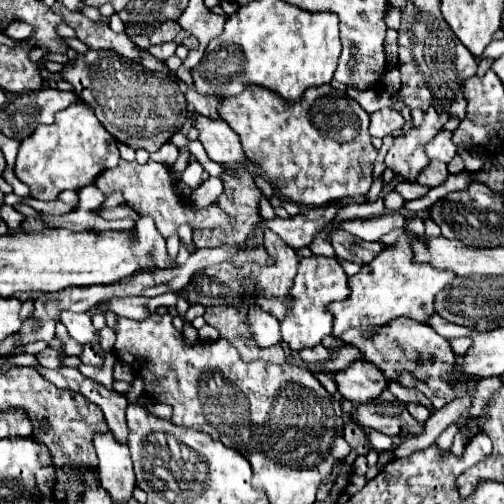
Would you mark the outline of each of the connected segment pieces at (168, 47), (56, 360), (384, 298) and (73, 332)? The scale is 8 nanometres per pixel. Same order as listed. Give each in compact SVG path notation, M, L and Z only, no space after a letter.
M163 42L163 44L157 44L157 46L151 46L148 51L156 58L164 62L177 50L177 44L175 42Z
M48 346L43 351L35 354L35 357L37 358L38 362L50 369L56 369L61 367L61 361L60 358L63 357L64 354L59 351L55 350L53 347Z
M403 234L367 266L367 272L363 266L359 274L349 278L351 294L343 302L331 302L327 306L327 310L333 314L333 338L339 338L349 328L379 332L383 326L401 316L423 324L429 320L429 316L435 312L433 302L437 292L451 284L456 276L453 272L435 270L427 264L413 264L411 258L411 240Z
M63 312L63 314L61 314L61 322L67 326L69 336L71 336L73 340L77 340L79 344L87 344L87 342L97 344L97 342L99 342L99 330L93 328L91 316L89 316L87 312L83 312L83 314Z

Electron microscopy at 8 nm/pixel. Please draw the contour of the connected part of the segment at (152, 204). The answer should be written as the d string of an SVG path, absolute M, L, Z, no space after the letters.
M119 160L119 164L111 170L105 170L99 174L95 186L103 192L105 198L109 198L113 192L121 192L123 204L133 208L139 216L149 216L155 220L157 230L161 232L163 238L169 238L171 234L177 232L181 224L189 224L193 230L211 230L211 228L221 228L225 232L231 232L235 228L235 220L219 208L217 202L213 202L207 208L195 208L191 200L187 200L183 194L177 192L177 180L171 174L171 168L149 160L147 164L139 162L127 162Z

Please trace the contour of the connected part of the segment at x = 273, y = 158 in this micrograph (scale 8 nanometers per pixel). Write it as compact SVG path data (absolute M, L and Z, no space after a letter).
M331 84L309 88L297 104L279 98L279 94L271 94L271 90L249 86L243 94L221 100L219 114L231 130L239 134L251 162L261 166L273 188L289 202L317 208L343 196L365 196L373 184L371 170L377 150L371 144L369 114L353 98L335 90Z

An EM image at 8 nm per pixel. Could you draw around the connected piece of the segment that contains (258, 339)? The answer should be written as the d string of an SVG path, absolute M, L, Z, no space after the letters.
M259 306L249 308L247 322L249 322L251 338L257 348L269 348L269 346L275 346L281 342L279 322L271 314L263 312Z

